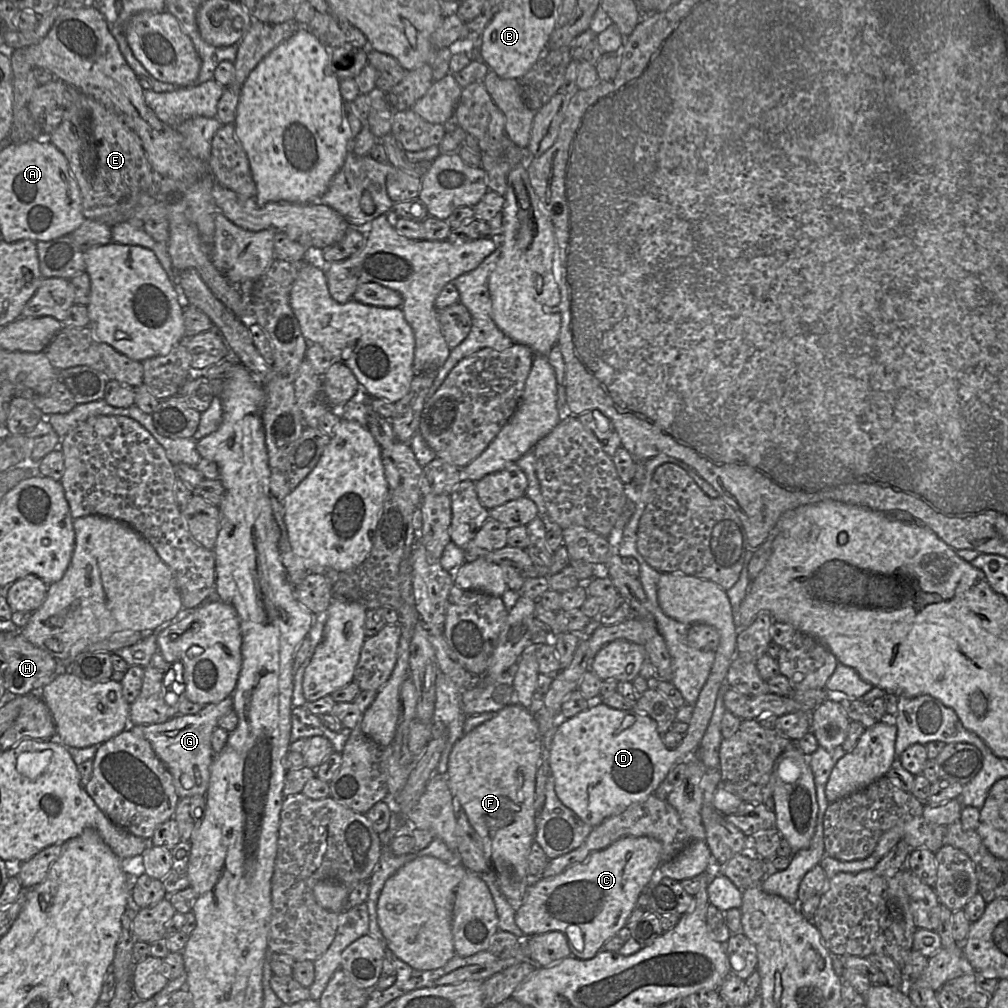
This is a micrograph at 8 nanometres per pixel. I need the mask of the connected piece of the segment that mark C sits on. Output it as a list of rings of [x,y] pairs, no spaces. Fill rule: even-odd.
[[[623,837],[607,848],[593,852],[586,860],[566,868],[552,877],[538,877],[526,889],[521,904],[515,906],[515,921],[526,937],[559,931],[566,935],[571,956],[591,959],[602,950],[605,942],[617,935],[636,906],[640,894],[661,865],[661,843],[651,837]]]

